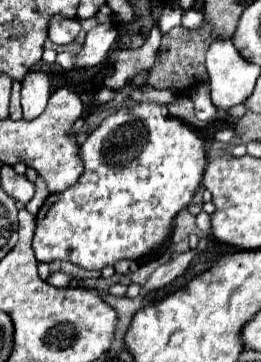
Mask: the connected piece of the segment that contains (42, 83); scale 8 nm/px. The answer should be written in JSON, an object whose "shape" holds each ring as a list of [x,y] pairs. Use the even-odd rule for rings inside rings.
{"shape":[[[30,72],[22,80],[22,112],[26,120],[34,120],[46,108],[50,98],[50,78],[44,72]]]}

